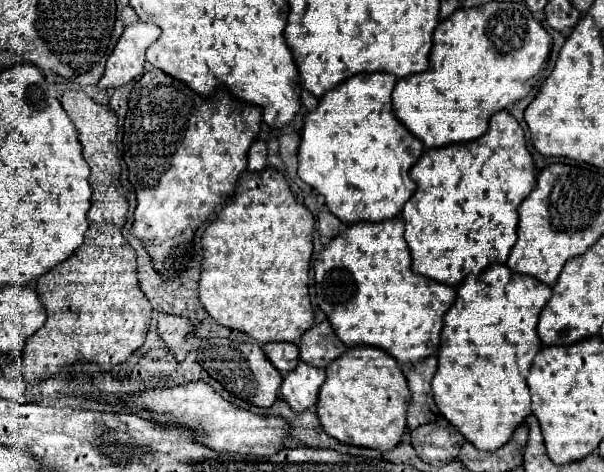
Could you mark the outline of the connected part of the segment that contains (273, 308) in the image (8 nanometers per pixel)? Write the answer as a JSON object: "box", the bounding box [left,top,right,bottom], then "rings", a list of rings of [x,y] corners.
{"box":[200,169,314,343],"rings":[[[276,169],[260,173],[246,173],[236,191],[234,203],[226,205],[216,221],[212,221],[202,237],[204,261],[200,279],[200,301],[214,321],[228,329],[242,331],[258,343],[286,341],[298,343],[302,335],[314,325],[314,307],[308,295],[308,271],[312,259],[312,213],[296,201],[284,175]]]}

